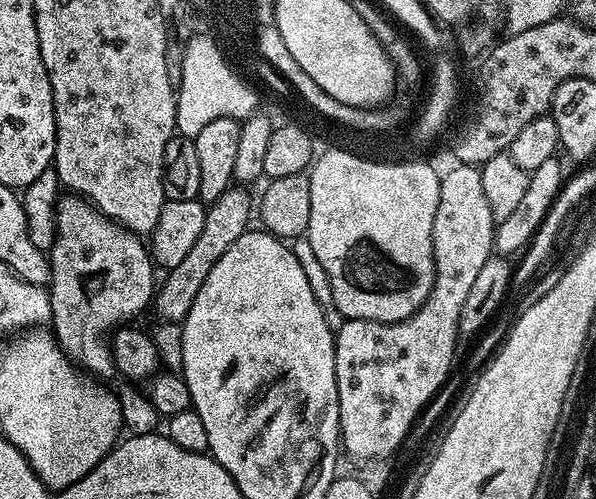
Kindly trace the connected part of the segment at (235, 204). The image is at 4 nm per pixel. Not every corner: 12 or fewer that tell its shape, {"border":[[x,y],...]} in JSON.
{"border":[[250,197],[209,202],[196,247],[161,278],[152,302],[180,323],[216,259],[251,228]]}

